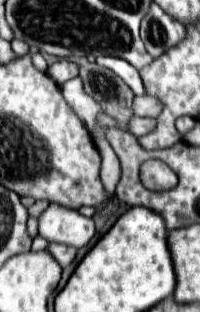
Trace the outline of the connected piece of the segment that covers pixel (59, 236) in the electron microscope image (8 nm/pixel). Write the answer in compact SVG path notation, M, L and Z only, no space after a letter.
M50 204L48 210L38 218L38 234L48 242L82 248L92 240L96 228L92 218L84 218L76 210L60 208L58 204Z

